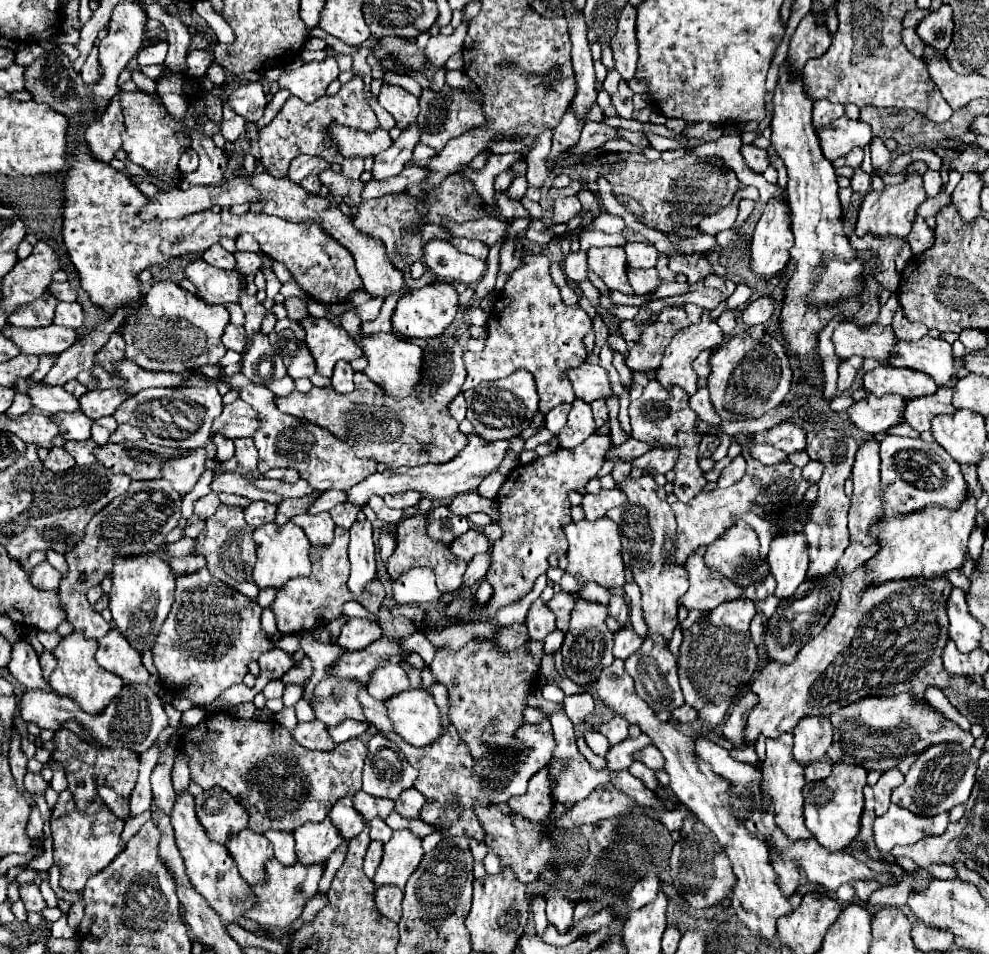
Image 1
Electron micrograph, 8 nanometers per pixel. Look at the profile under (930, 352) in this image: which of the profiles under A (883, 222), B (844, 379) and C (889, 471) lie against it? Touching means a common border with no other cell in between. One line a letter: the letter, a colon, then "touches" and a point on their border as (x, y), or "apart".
A: apart
B: apart
C: apart

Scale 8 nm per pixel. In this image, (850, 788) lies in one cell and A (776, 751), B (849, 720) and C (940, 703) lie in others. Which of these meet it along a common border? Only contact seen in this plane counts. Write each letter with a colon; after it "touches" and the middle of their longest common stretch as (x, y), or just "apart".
A: touches (803, 811)
B: touches (852, 764)
C: apart

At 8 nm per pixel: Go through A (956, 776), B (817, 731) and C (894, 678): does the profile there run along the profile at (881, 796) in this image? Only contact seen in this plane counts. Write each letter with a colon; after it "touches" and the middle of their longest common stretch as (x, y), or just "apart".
A: touches (895, 788)
B: apart
C: apart

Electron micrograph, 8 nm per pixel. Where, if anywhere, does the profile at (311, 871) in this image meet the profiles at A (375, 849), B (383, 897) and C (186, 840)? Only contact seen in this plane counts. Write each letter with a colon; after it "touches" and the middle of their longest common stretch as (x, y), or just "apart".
A: apart
B: apart
C: touches (254, 898)

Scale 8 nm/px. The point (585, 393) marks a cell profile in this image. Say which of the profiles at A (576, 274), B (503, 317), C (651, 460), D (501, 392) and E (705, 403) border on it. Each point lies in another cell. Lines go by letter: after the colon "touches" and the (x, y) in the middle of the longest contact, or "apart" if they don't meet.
A: apart
B: touches (569, 380)
C: apart
D: apart
E: apart

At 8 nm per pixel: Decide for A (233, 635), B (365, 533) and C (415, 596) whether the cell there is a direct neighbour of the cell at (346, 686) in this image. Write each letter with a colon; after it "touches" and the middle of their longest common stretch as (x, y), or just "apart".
A: apart
B: apart
C: apart

